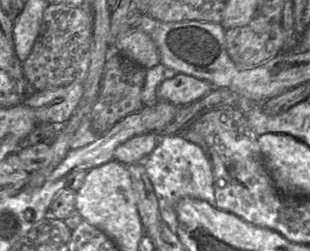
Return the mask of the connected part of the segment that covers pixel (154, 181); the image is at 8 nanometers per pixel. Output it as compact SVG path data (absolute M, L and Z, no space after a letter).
M180 134L165 136L159 140L143 163L158 200L161 219L172 233L177 233L178 220L175 207L181 198L200 199L215 207L212 165L206 152L199 145L184 139Z

